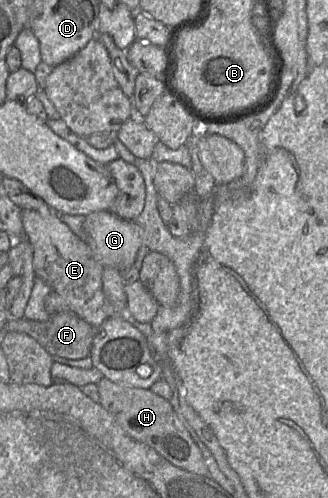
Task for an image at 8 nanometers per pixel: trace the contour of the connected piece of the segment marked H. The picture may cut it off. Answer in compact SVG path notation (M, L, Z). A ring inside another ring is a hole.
M105 377L98 383L98 390L101 406L114 416L129 437L155 450L169 464L209 477L202 451L187 431L188 423L174 411L168 400L150 389L120 386Z

